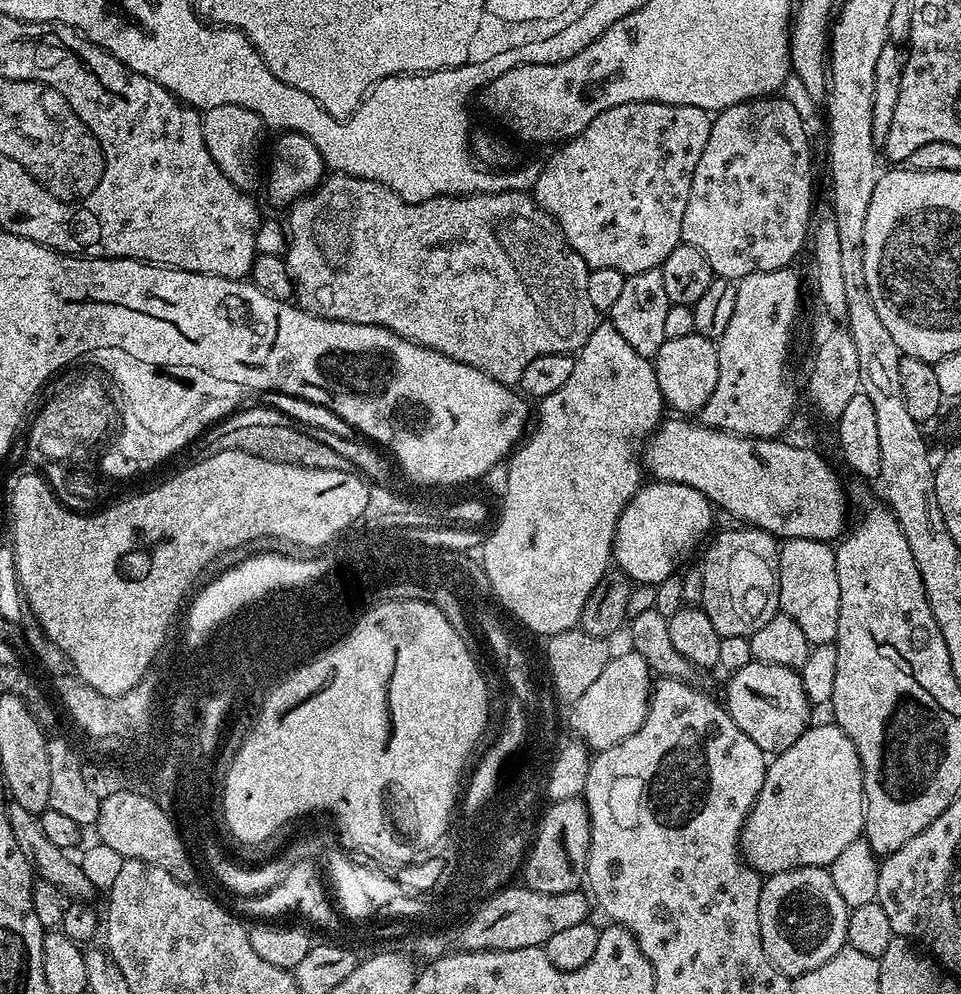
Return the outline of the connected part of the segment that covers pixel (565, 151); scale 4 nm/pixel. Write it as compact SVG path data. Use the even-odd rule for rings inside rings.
M635 100L622 106L614 106L598 114L598 118L594 118L594 122L590 122L590 126L586 126L586 130L582 130L580 136L561 143L553 151L557 152L548 161L543 161L541 176L534 189L536 201L556 219L562 234L566 234L570 246L587 262L589 269L609 268L618 270L624 273L625 277L629 277L651 268L659 268L666 258L670 258L670 250L674 250L682 242L680 239L682 218L686 214L686 201L690 198L690 182L694 182L694 169L698 167L698 161L702 158L702 150L706 150L711 125L710 113L698 106L659 104L656 100Z

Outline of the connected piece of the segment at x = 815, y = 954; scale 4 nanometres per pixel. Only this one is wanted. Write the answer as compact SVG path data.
M827 867L795 868L789 872L779 872L778 874L767 877L760 886L760 897L758 898L758 922L760 923L760 933L762 934L762 946L766 950L768 961L773 964L781 974L789 978L795 978L802 974L806 974L810 970L822 966L822 962L830 962L830 958L834 958L834 954L838 954L838 950L842 950L848 944L849 911L850 906L842 898L839 883L832 877L831 871L829 871Z

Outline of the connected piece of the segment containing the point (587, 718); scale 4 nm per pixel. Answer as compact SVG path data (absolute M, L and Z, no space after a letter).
M625 650L621 656L613 655L602 669L602 675L596 679L578 698L571 709L572 724L581 741L589 749L605 752L610 746L630 738L648 713L648 703L652 700L654 673L649 668L646 658L637 652Z

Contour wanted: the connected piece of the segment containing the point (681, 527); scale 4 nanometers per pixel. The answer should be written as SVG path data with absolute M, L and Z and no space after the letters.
M645 483L618 518L615 563L637 585L658 585L673 576L685 563L683 560L699 546L700 539L713 528L714 505L698 494L698 490L681 484Z

